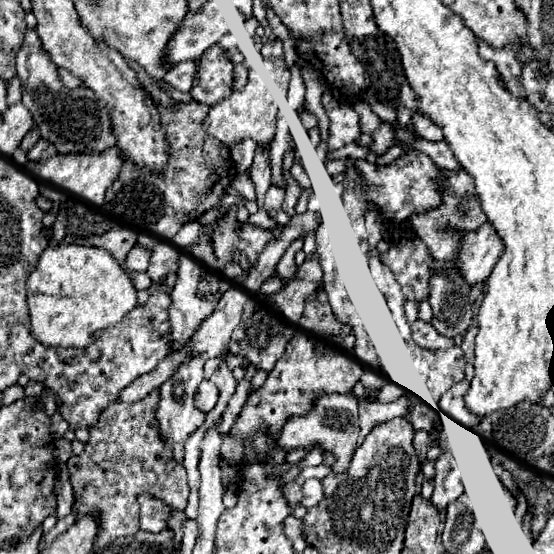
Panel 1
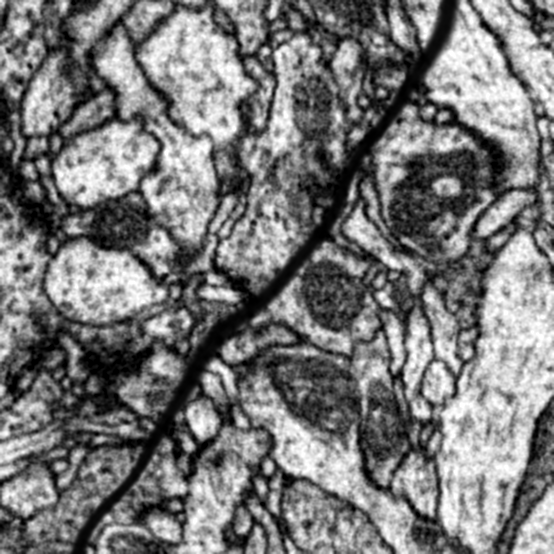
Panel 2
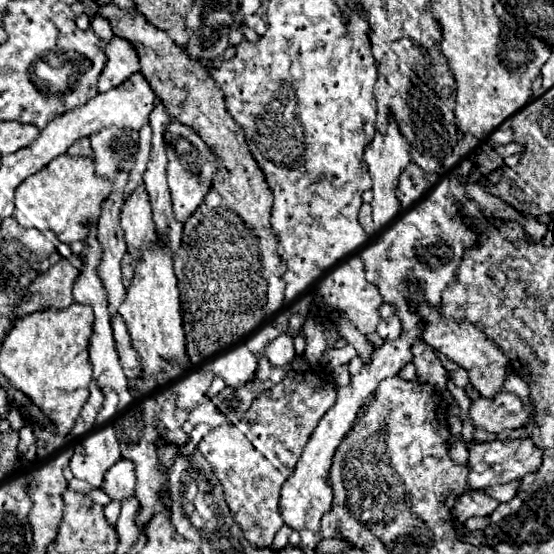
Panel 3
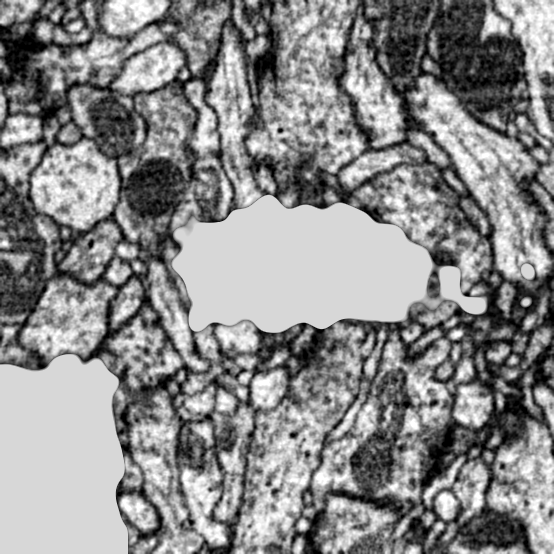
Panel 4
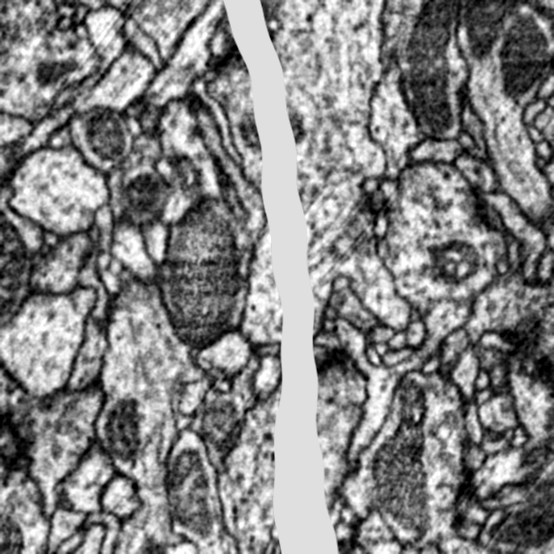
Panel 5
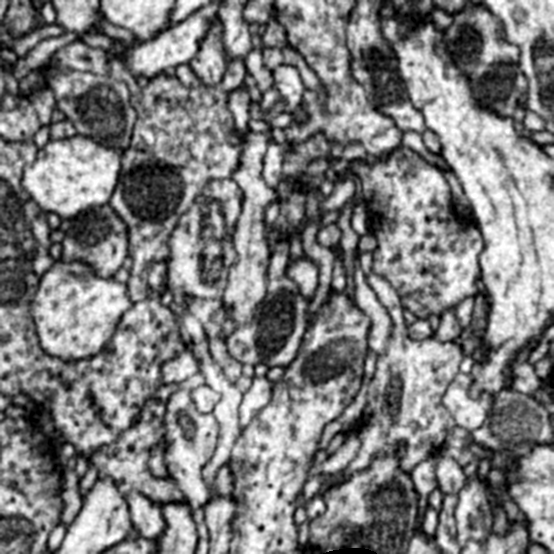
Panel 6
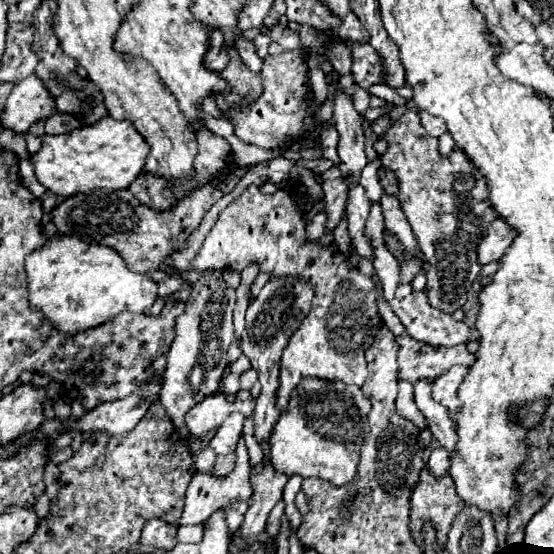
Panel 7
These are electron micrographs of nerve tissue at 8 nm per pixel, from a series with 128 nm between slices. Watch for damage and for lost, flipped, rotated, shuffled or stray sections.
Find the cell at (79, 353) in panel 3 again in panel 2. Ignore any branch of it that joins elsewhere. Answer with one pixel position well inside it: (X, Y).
(99, 287)

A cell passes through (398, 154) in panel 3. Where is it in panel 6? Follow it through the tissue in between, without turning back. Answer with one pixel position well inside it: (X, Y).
(374, 64)

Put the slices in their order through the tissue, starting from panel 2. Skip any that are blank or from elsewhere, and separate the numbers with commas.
2, 7, 1, 6, 4, 5, 3

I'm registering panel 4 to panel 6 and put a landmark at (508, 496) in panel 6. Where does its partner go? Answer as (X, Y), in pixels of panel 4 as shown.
(500, 498)

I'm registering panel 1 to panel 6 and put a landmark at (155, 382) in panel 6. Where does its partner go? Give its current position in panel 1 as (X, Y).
(153, 376)

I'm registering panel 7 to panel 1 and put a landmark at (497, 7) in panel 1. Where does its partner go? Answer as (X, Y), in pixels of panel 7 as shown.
(488, 15)

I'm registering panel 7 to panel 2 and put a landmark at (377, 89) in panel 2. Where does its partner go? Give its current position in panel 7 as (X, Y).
(366, 83)

